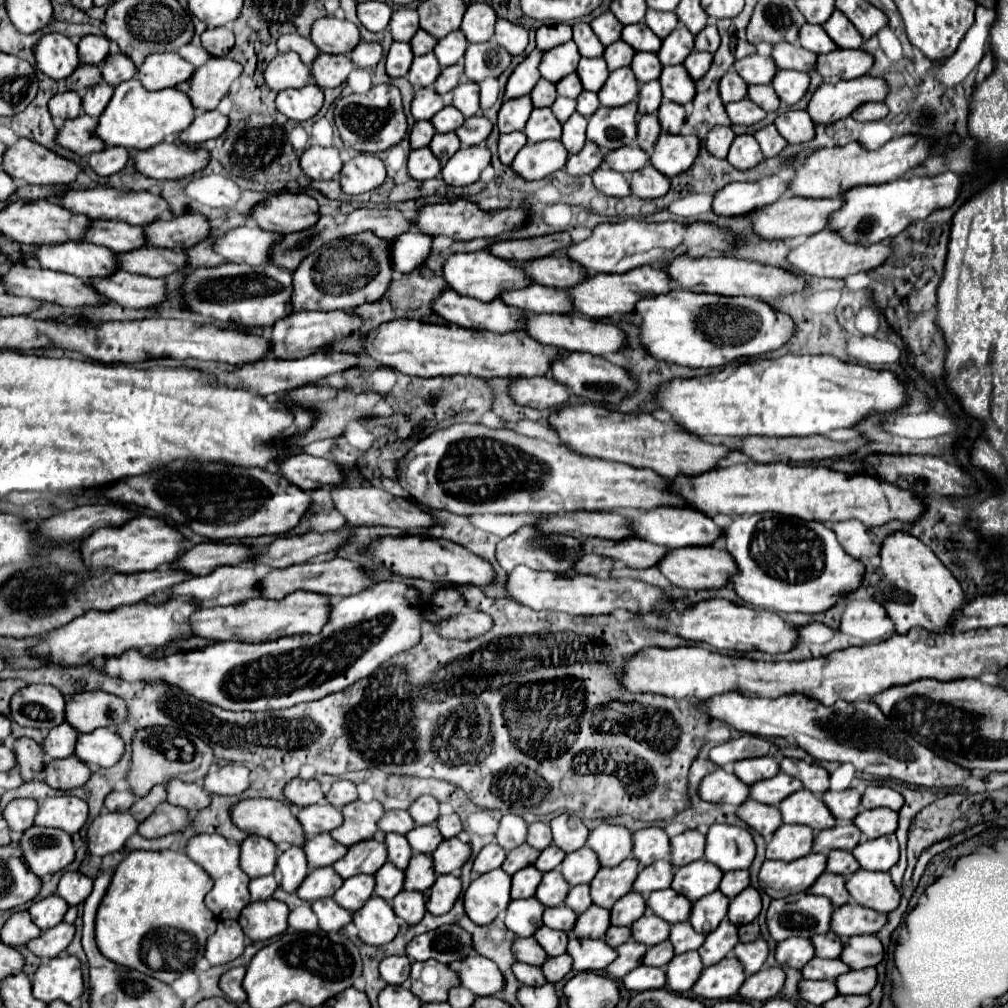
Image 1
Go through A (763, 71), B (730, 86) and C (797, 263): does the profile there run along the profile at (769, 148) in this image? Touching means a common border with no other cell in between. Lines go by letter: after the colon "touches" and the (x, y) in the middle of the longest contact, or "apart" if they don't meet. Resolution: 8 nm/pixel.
A: apart
B: apart
C: apart

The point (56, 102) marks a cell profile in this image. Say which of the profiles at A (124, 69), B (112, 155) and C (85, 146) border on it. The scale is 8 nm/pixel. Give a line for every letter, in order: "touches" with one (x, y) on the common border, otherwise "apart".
A: apart
B: apart
C: touches (72, 118)

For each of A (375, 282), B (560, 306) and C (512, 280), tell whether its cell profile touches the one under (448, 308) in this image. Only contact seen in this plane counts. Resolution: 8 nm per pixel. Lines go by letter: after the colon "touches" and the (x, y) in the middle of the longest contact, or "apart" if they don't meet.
A: apart
B: touches (511, 306)
C: touches (469, 296)

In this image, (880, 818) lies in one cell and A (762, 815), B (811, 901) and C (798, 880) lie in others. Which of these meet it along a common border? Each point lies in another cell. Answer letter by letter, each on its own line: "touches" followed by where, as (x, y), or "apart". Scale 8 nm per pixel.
A: apart
B: apart
C: apart

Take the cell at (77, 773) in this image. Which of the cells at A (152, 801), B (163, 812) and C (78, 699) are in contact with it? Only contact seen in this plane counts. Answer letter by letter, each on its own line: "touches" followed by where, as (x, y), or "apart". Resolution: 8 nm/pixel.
A: apart
B: apart
C: apart

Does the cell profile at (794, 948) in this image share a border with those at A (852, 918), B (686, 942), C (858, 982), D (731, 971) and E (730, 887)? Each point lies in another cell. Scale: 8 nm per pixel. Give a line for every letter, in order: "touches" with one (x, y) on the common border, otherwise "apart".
A: apart
B: apart
C: apart
D: apart
E: apart

